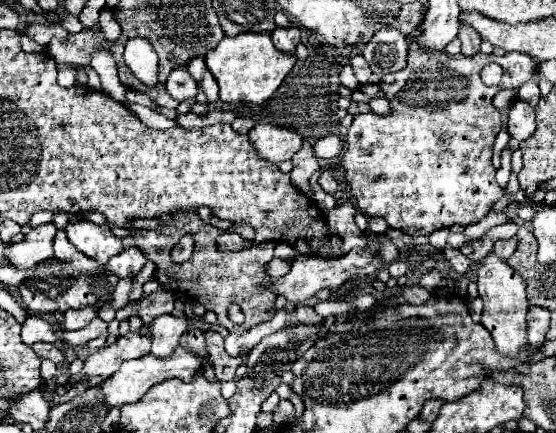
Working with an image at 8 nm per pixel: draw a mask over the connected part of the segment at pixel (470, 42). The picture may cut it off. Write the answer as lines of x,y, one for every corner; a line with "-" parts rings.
460,23
458,39
462,41
462,53
464,55
476,55
480,51
480,41
482,41
480,35
472,27
466,27
466,23

